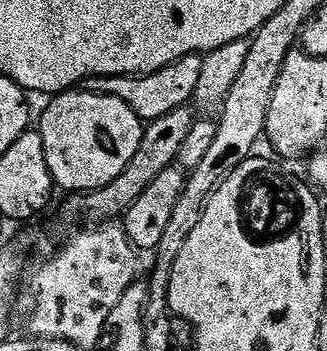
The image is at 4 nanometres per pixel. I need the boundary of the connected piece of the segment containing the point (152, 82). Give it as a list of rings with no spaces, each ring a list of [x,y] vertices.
[[[191,53],[166,67],[153,73],[145,73],[139,77],[91,77],[82,83],[83,92],[101,93],[107,97],[117,97],[147,123],[154,119],[162,119],[162,115],[170,115],[170,111],[185,108],[195,98],[198,79],[202,76],[204,57]]]

